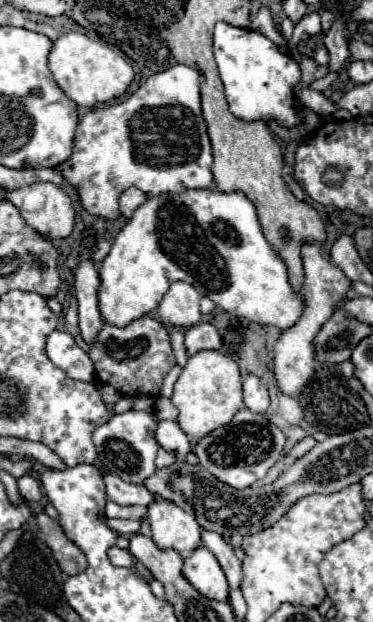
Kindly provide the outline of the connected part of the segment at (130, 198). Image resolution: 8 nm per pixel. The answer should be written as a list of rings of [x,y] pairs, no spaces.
[[[128,188],[126,192],[122,192],[120,196],[120,212],[130,218],[134,214],[134,210],[146,200],[146,194],[138,188]]]

